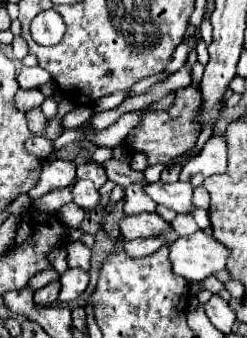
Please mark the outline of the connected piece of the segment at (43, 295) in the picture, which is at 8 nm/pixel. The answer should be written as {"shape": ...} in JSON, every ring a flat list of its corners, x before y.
{"shape":[[54,280,54,282,50,282,44,288,34,292,34,302,38,306,50,306,50,304,54,304,58,300,58,292,60,292,60,282]]}

